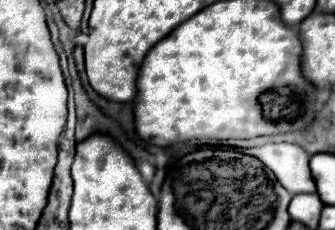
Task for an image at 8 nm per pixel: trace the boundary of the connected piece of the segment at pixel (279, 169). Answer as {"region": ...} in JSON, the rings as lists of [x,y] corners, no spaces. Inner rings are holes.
{"region":[[[266,143],[262,147],[244,149],[244,153],[258,157],[268,169],[274,171],[284,189],[292,195],[298,193],[314,193],[316,185],[310,175],[310,155],[292,143]]]}

